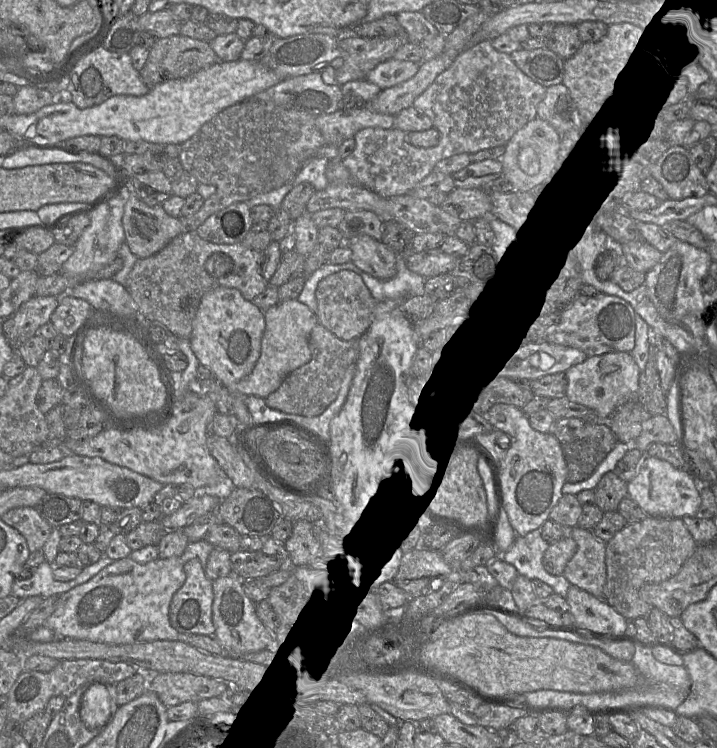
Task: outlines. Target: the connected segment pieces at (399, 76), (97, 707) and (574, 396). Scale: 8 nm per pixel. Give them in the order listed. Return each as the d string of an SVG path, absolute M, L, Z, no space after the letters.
M390 58L371 70L366 79L384 90L411 79L419 67L420 63Z
M92 683L83 694L80 718L89 729L104 728L112 719L111 700L107 686L103 683Z
M608 352L590 356L565 372L567 379L565 396L572 402L594 410L600 419L607 419L619 407L635 399L640 373L637 363L628 352Z

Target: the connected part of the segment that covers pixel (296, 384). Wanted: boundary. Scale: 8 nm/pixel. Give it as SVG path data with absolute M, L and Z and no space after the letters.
M317 323L309 336L309 349L310 361L292 371L279 388L265 398L268 407L287 414L314 417L336 399L347 368L356 364L359 357L358 340L342 340Z

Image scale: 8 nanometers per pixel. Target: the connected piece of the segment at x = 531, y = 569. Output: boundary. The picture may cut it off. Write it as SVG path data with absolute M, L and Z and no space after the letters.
M541 528L529 532L526 536L517 536L512 546L501 558L516 568L519 574L531 581L538 579L552 587L554 593L566 598L569 581L562 575L549 574L543 567L542 559L549 547L541 535Z

